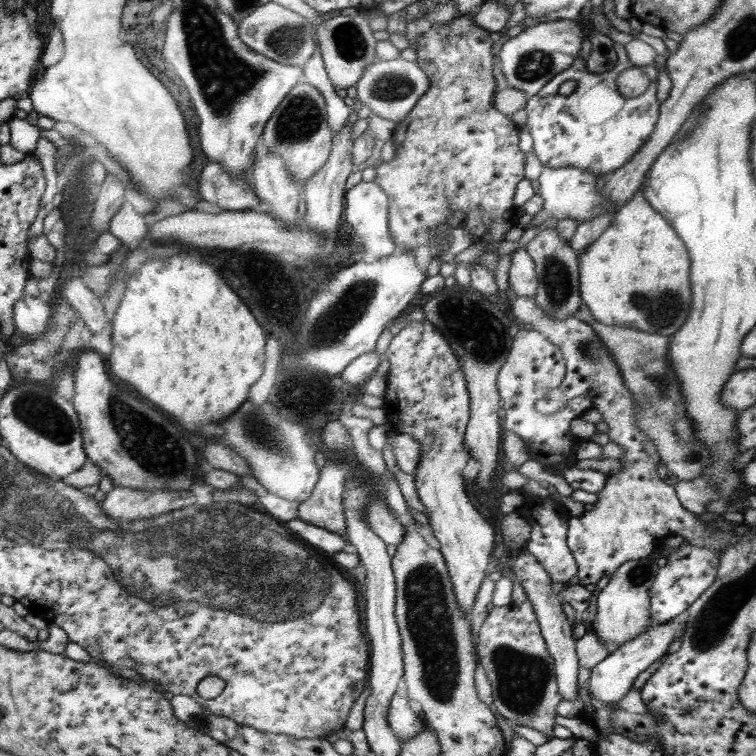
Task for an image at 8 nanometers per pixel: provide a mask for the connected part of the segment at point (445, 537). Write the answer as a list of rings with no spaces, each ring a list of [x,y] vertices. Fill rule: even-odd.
[[[427,319],[424,323],[411,322],[403,327],[398,334],[392,337],[385,355],[390,362],[390,370],[386,375],[387,387],[382,407],[386,411],[387,420],[391,422],[391,430],[408,434],[410,440],[416,439],[421,446],[420,450],[416,452],[420,454],[415,476],[416,492],[420,502],[426,507],[427,518],[434,536],[441,544],[439,551],[445,558],[456,601],[462,608],[462,612],[469,616],[480,584],[487,576],[492,564],[490,554],[496,546],[494,528],[472,505],[468,493],[466,493],[467,479],[462,476],[462,470],[471,457],[464,444],[465,430],[470,416],[470,398],[465,376],[458,356],[454,354],[442,333]]]

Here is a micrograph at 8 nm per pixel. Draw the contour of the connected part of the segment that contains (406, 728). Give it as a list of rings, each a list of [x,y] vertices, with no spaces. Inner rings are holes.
[[[394,695],[390,701],[386,718],[390,730],[398,738],[400,746],[410,742],[418,736],[422,730],[422,715],[406,695]]]

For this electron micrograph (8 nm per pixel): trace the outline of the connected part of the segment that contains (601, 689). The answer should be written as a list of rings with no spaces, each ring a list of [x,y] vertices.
[[[669,622],[651,626],[650,629],[624,643],[602,662],[591,669],[592,674],[588,678],[589,694],[602,701],[604,704],[615,704],[620,702],[628,691],[633,688],[636,678],[644,672],[651,664],[660,660],[667,654],[670,644],[675,639],[681,639],[686,634],[686,623]]]

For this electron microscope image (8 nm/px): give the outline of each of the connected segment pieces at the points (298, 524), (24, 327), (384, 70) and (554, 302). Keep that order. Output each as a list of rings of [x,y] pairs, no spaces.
[[[292,519],[284,522],[284,524],[291,530],[292,533],[296,532],[302,540],[306,540],[308,544],[317,546],[322,550],[329,553],[336,553],[342,551],[346,546],[347,539],[344,539],[339,534],[328,532],[324,528],[312,526],[307,522],[300,519]]]
[[[24,295],[14,303],[15,328],[19,334],[39,335],[44,332],[50,316],[51,307],[40,297]]]
[[[399,55],[394,60],[380,60],[368,65],[360,80],[355,84],[356,100],[368,106],[372,115],[383,116],[386,120],[400,123],[408,117],[418,99],[429,89],[429,76],[417,65]]]
[[[544,229],[525,247],[526,253],[535,263],[535,271],[539,280],[537,293],[534,296],[536,304],[552,318],[564,320],[575,316],[581,307],[582,297],[579,291],[580,261],[574,250],[570,248],[569,240],[558,236],[557,230]]]

